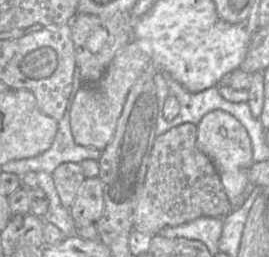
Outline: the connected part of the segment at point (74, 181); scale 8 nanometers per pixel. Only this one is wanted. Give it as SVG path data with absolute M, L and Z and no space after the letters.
M80 163L60 164L52 173L52 178L61 204L70 209L86 179Z

